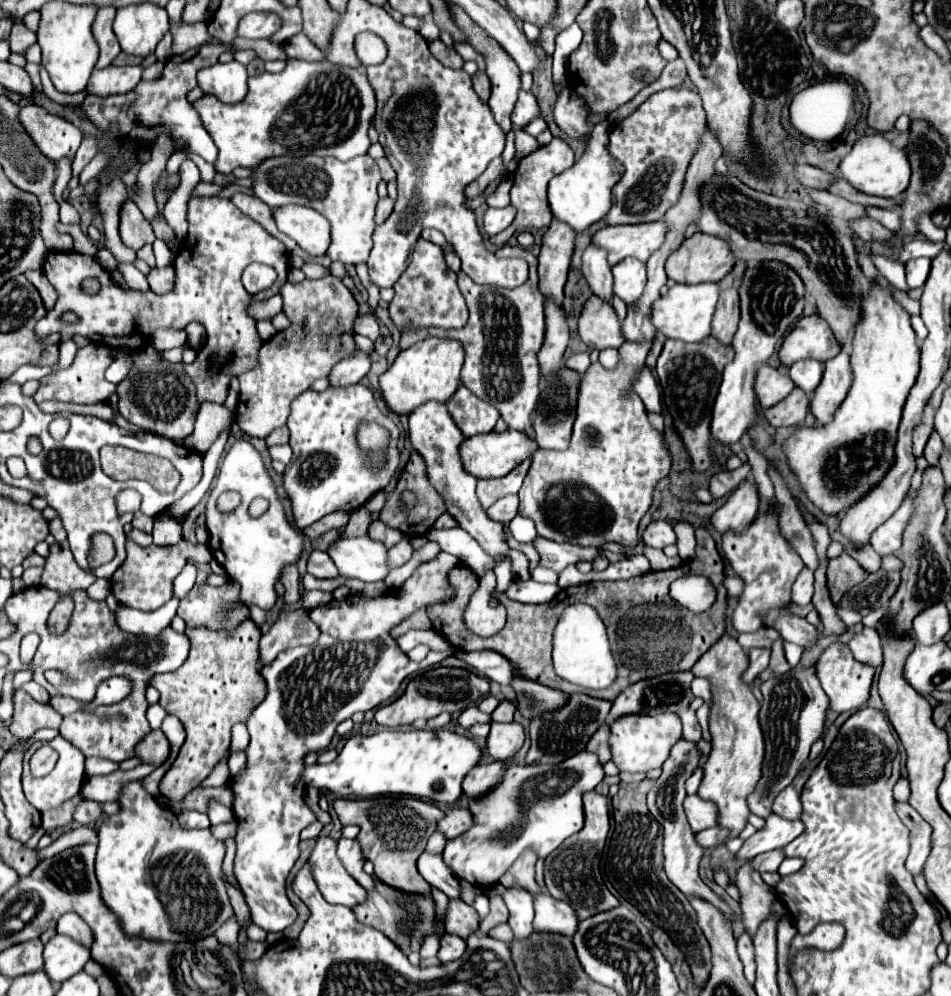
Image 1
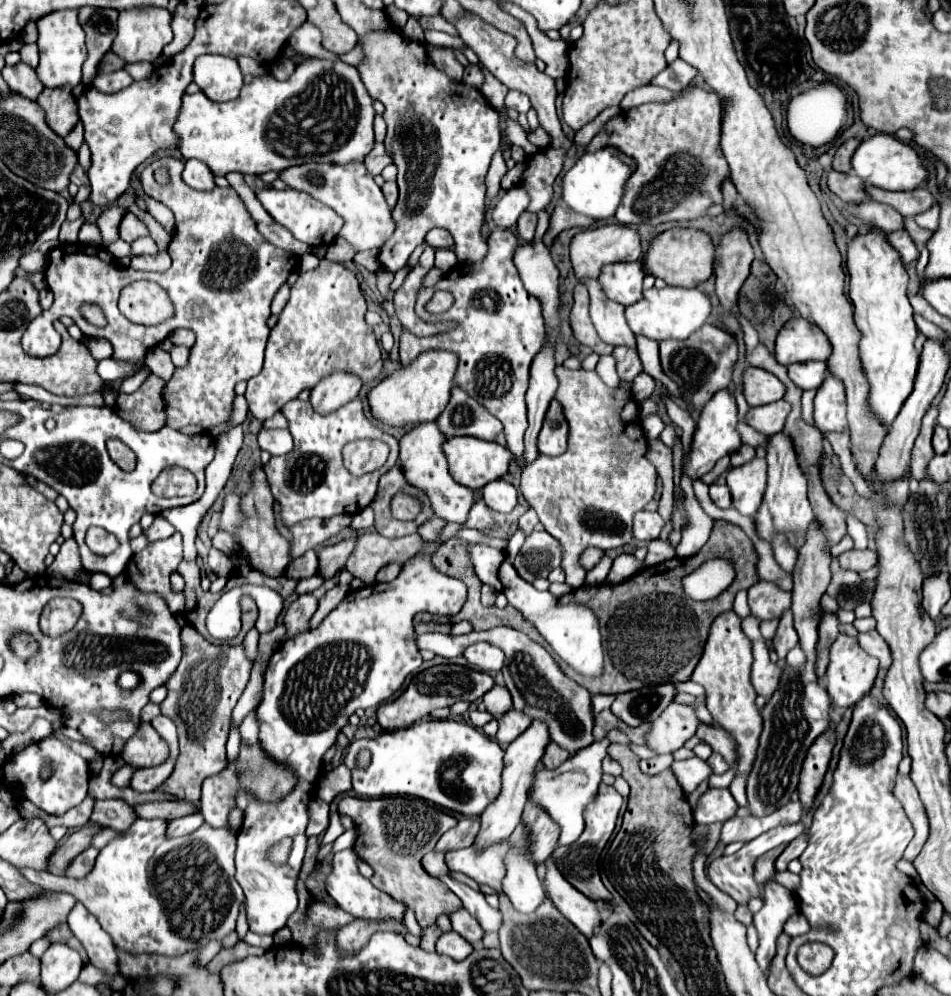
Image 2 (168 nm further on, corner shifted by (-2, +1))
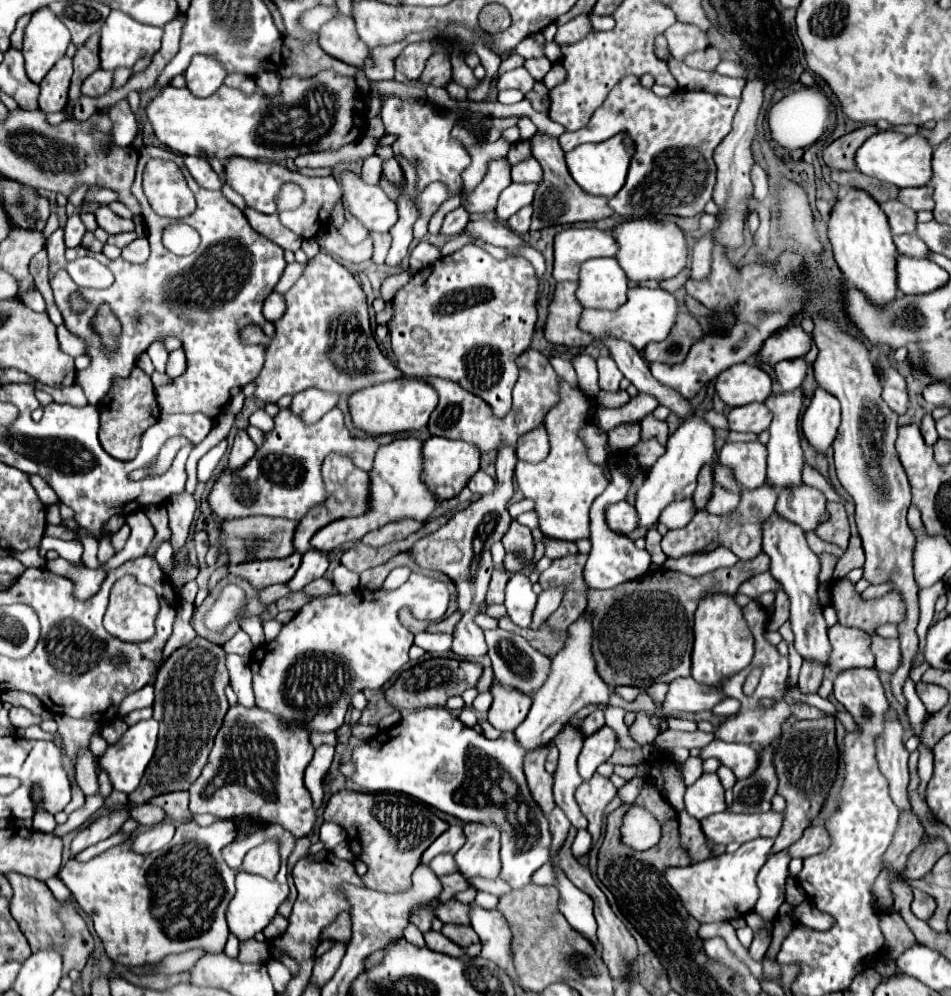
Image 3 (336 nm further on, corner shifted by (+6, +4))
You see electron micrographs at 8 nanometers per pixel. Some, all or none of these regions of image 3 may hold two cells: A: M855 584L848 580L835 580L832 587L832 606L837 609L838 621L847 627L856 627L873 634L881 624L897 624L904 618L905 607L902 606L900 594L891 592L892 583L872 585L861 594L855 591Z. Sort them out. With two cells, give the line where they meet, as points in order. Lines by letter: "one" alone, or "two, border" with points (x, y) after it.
A: two, border (890, 592), (886, 592), (877, 598), (871, 597), (864, 600), (860, 594)

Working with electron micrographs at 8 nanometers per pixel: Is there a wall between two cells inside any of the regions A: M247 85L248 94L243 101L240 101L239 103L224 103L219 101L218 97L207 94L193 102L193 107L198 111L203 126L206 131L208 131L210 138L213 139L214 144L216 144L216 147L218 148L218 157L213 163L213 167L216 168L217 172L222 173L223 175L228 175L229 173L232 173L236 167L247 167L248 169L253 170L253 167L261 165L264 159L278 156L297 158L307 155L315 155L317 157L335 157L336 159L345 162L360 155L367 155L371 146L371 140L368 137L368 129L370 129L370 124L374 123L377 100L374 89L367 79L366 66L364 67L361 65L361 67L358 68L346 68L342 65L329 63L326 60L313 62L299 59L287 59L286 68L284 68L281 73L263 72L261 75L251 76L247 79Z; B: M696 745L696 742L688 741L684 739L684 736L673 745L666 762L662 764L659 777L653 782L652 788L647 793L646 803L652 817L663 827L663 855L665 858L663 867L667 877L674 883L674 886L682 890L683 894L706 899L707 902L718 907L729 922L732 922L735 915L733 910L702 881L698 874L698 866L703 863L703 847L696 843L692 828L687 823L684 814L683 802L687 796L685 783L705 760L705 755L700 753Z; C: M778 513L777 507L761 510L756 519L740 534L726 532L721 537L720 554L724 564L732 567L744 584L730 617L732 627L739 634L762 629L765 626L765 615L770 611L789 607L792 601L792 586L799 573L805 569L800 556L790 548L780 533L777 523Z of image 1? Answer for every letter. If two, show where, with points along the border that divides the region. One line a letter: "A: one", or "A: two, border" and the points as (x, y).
A: one
B: one
C: one

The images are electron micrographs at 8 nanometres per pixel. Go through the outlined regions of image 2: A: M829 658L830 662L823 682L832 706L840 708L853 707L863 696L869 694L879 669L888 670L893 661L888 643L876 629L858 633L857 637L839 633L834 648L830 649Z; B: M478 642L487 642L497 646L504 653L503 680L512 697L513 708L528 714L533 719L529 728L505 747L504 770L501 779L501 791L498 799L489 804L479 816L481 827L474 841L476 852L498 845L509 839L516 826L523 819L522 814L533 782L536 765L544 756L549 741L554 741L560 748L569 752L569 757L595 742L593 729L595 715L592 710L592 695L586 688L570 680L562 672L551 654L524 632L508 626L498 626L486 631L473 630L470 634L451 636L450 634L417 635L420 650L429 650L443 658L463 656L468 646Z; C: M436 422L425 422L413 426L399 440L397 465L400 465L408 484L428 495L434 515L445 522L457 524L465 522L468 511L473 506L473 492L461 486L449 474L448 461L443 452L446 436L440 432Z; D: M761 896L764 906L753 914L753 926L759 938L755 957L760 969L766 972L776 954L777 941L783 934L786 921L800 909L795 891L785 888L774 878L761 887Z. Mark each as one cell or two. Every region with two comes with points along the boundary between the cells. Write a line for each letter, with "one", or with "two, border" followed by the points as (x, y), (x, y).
A: two, border (857, 637), (859, 645), (876, 659), (879, 668)
B: two, border (533, 721), (541, 720), (548, 727), (551, 740)
C: one
D: one

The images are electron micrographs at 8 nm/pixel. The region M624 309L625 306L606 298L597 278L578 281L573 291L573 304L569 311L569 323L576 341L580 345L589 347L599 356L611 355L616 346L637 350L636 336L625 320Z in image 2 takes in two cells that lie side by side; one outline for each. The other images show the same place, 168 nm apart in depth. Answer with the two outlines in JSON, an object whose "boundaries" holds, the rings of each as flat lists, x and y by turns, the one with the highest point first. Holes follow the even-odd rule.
{"boundaries":[[[597,278,582,279,589,293,589,315,602,341,637,350,636,336,625,320,620,303,606,298]],[[578,281,573,291,573,304,569,311,569,323,576,341,589,347,599,356,611,355,615,346,602,341,589,315,589,293,587,286]]]}

